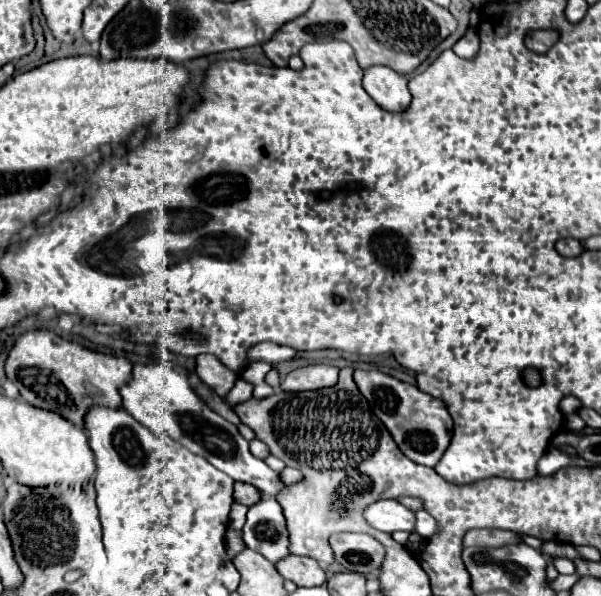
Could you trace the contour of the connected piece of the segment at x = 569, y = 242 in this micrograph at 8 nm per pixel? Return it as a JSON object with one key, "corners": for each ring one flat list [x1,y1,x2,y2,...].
{"corners":[[562,238,556,242,556,250,562,254,562,256,578,256,582,252,582,246,576,238]]}

